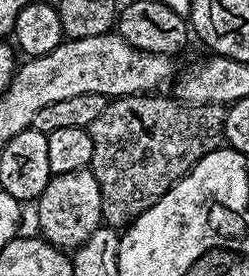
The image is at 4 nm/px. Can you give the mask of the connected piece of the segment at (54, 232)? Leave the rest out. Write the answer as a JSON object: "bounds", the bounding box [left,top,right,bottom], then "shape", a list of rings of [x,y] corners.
{"bounds":[34,168,103,250],"shape":[[[90,168],[52,176],[34,208],[35,216],[39,219],[38,235],[48,240],[54,248],[64,250],[80,248],[85,238],[89,238],[89,234],[93,234],[93,230],[97,230],[103,224],[101,186]]]}

